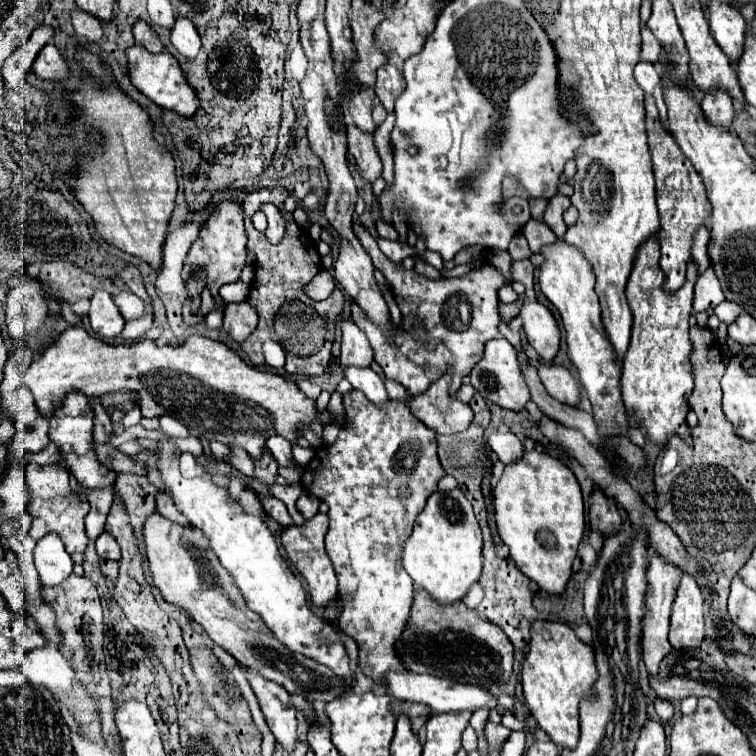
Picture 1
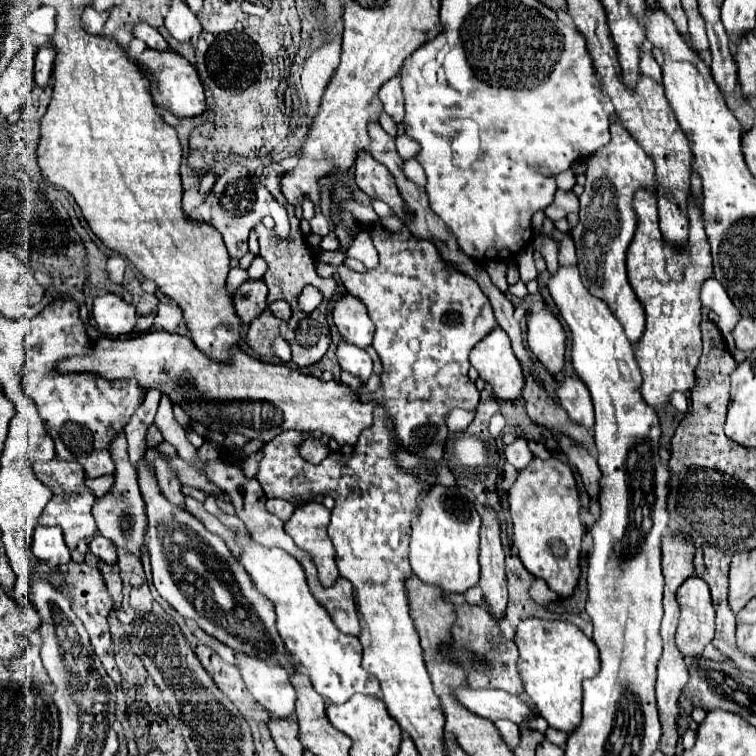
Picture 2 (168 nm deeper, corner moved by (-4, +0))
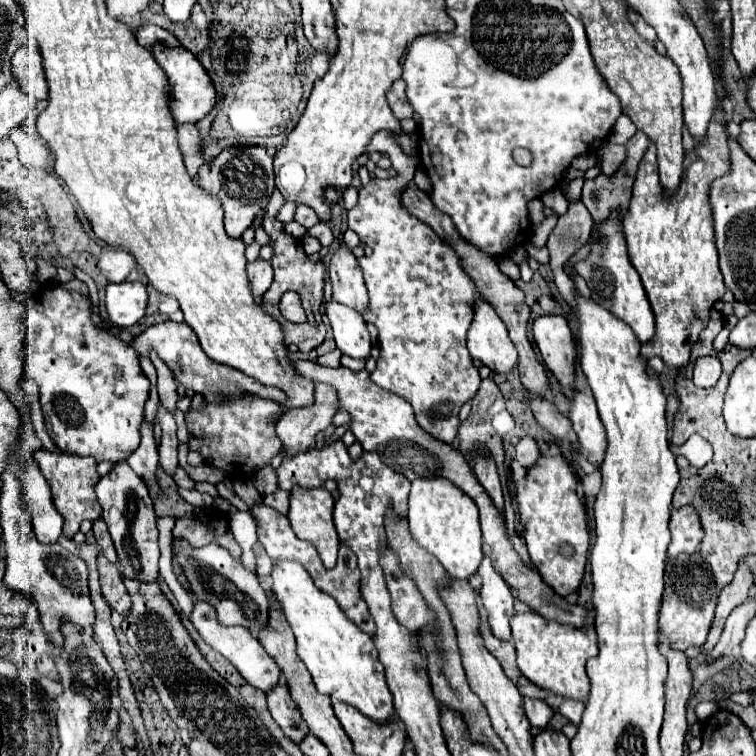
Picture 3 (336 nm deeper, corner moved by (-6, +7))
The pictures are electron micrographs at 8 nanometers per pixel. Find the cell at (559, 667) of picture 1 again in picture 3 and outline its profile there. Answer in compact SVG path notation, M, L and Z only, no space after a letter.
M523 611L511 619L513 645L517 649L517 665L521 673L535 685L549 689L561 697L585 701L589 695L589 677L585 673L587 659L597 655L597 643L585 631L543 619L535 611Z

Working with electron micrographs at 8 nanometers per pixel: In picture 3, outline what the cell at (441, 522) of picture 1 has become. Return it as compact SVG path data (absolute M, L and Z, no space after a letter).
M415 479L409 493L409 529L415 541L433 553L455 579L469 579L483 561L483 539L475 501L447 479Z

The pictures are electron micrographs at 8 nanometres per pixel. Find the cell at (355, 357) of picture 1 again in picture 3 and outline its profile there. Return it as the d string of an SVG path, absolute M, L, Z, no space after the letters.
M341 243L339 249L333 253L329 263L329 275L333 283L335 301L351 305L359 313L365 313L369 297L363 283L363 273L359 269L357 257L345 243Z

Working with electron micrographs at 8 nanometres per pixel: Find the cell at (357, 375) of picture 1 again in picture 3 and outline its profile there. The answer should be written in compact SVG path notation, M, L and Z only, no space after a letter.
M333 299L325 301L325 311L331 321L337 347L349 357L367 359L371 351L371 341L363 317L355 309Z

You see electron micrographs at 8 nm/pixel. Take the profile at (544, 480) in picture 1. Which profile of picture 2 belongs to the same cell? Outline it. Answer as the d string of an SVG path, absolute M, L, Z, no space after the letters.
M517 438L513 444L505 446L503 454L507 462L519 470L517 480L507 492L515 536L513 544L519 550L519 558L525 564L525 568L533 576L543 578L553 592L557 592L559 596L571 596L581 572L579 554L583 540L583 526L579 520L581 500L575 476L571 468L555 456L547 460L533 458L525 438Z

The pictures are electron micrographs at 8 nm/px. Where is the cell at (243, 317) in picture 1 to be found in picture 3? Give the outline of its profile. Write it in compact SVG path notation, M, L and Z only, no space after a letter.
M255 259L253 263L247 263L247 273L249 273L253 297L257 301L261 301L261 297L265 295L265 291L271 287L271 281L273 281L271 263L263 261L263 259Z

